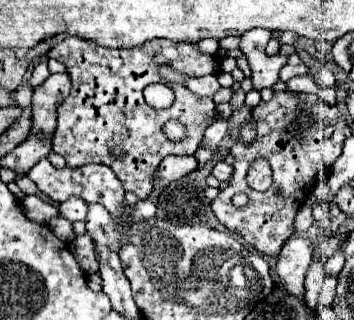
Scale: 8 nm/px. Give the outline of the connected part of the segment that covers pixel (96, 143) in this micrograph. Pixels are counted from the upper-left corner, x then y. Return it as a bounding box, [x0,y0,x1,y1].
[47,36,221,200]

